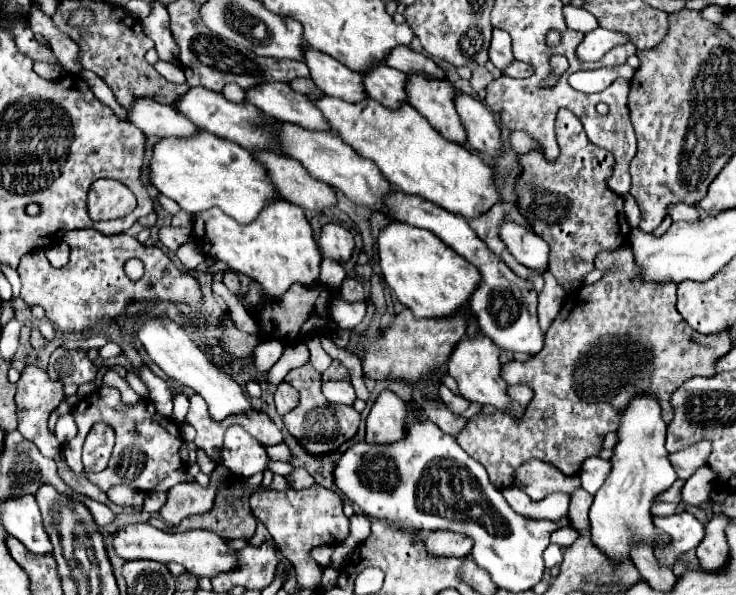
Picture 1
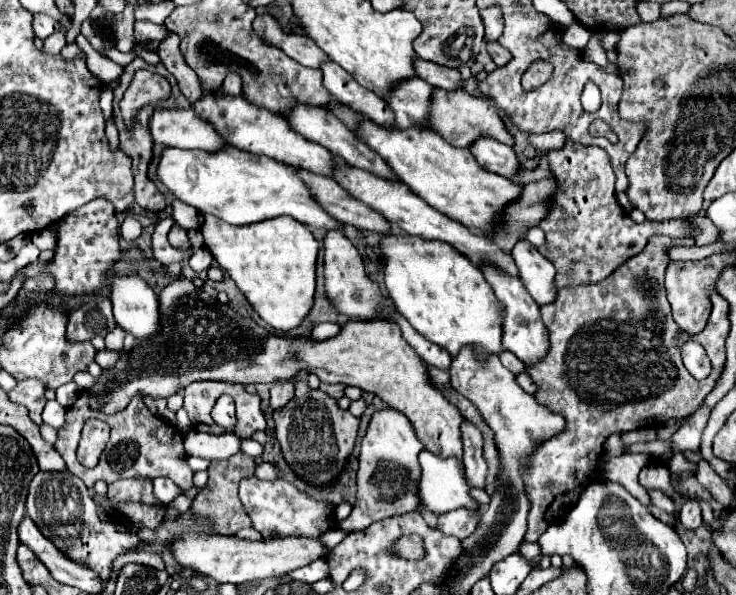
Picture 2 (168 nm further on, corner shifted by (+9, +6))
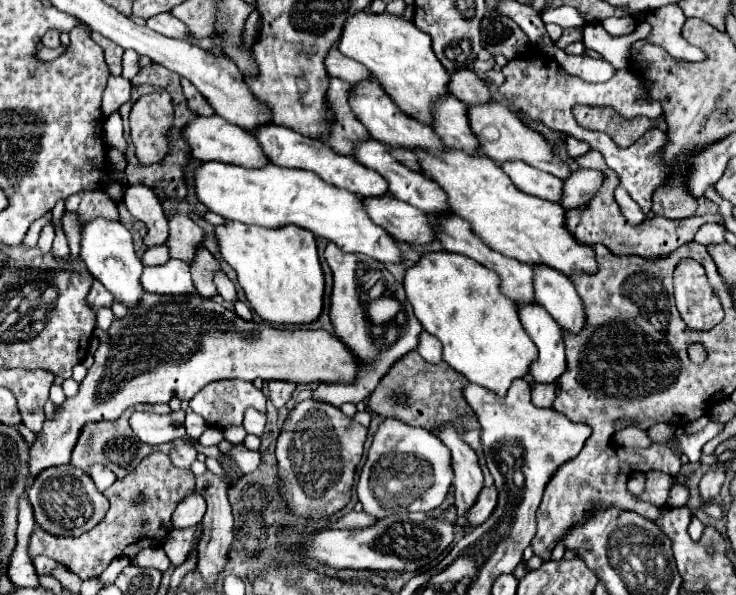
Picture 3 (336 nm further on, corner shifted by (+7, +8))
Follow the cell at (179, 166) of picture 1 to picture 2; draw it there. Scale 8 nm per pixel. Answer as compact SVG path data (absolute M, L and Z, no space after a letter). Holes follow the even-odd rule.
M224 146L218 152L164 148L156 168L158 180L182 202L204 214L214 214L220 220L242 226L288 214L298 222L316 228L340 228L340 222L326 214L310 196L304 182L290 166L274 162L266 156L242 152L234 146Z

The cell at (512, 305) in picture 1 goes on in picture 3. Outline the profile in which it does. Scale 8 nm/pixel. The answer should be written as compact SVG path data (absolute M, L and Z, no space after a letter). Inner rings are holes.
M520 304L518 310L524 330L538 348L538 360L530 374L538 384L554 384L566 372L562 330L540 304Z

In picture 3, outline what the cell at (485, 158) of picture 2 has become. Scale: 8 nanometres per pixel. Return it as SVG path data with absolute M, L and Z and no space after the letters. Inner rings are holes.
M504 162L500 166L510 180L526 194L530 196L538 196L542 200L560 204L562 200L562 180L548 174L548 172L540 172L524 162Z

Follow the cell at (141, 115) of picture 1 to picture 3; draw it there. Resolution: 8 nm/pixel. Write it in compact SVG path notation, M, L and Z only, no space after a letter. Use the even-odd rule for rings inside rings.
M218 114L214 116L198 116L194 122L190 122L186 128L184 128L184 138L186 142L190 144L192 148L192 156L200 162L226 162L226 164L236 164L236 166L242 166L242 168L264 168L270 160L268 156L262 152L258 140L244 132L242 128L226 122L224 118L220 118Z

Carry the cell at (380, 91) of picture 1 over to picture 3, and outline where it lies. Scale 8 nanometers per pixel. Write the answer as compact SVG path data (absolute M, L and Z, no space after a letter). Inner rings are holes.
M444 96L434 104L432 128L448 148L456 148L466 154L480 152L480 140L474 136L468 122L468 106L456 96Z

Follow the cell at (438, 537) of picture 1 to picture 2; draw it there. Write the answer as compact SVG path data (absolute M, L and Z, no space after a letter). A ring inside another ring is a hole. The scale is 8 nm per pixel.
M454 510L450 514L442 514L442 516L438 516L436 528L442 534L456 536L456 538L464 540L464 538L468 538L476 530L474 514L470 514L470 510Z

